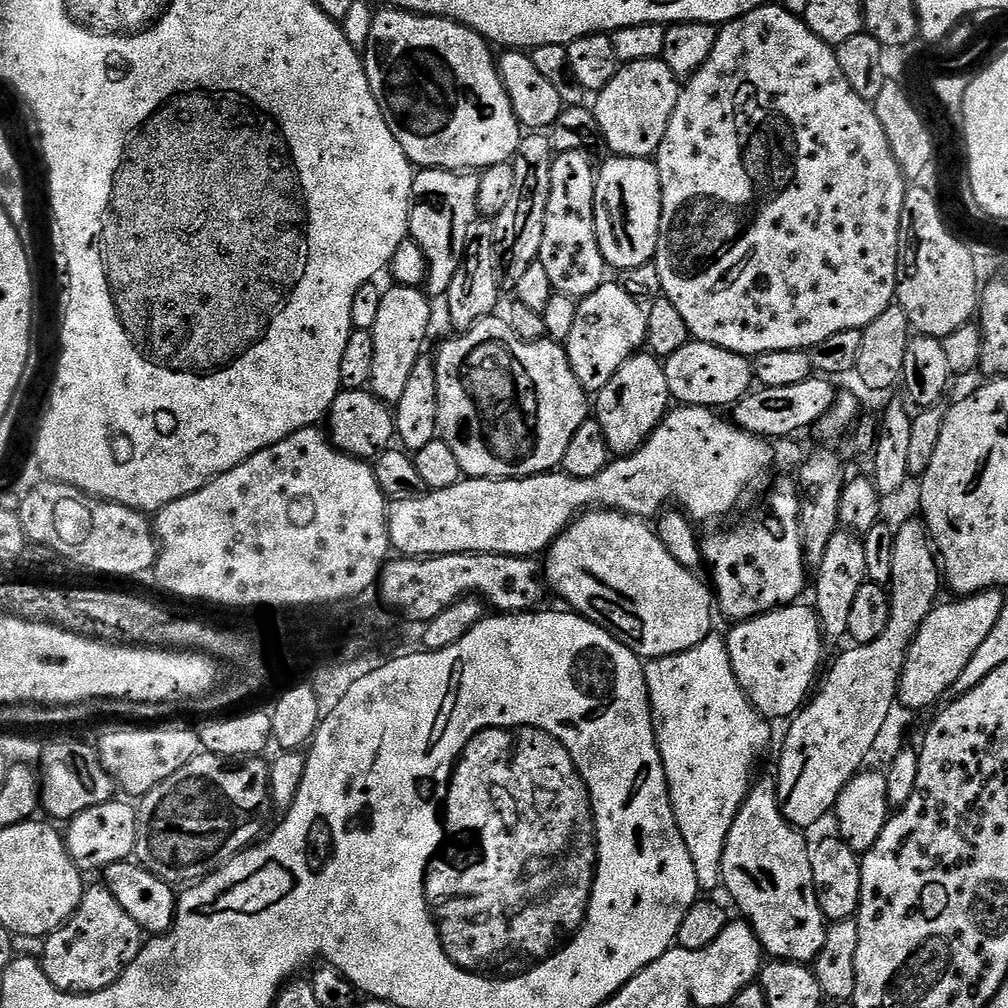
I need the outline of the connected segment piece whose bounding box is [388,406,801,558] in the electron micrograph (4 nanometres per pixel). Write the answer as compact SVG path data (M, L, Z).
M676 406L664 421L650 434L650 438L637 452L613 459L604 467L602 474L594 478L565 476L563 471L553 470L542 476L522 476L515 480L478 480L461 478L449 488L429 490L424 496L394 500L388 506L388 539L401 557L423 558L445 556L459 552L493 552L499 556L535 557L551 548L565 528L593 506L604 510L625 512L637 518L656 518L665 511L667 500L673 500L677 509L683 510L693 521L712 520L731 510L736 499L748 488L756 471L767 460L777 456L784 464L801 463L800 448L785 438L773 447L763 436L749 436L731 419L722 417L711 408Z

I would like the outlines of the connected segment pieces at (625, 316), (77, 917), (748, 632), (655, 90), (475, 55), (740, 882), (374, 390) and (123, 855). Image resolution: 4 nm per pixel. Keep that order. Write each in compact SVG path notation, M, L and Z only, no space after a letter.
M606 282L594 294L583 297L577 303L574 327L570 329L570 338L566 341L568 361L585 392L601 392L618 374L618 370L645 347L648 335L648 321L641 301L630 298L619 283Z
M103 886L89 887L82 902L59 930L43 941L42 963L46 978L60 992L87 994L108 988L123 974L124 969L138 958L142 947L142 929L126 910L122 910L118 898Z
M797 602L733 623L729 628L732 629L726 632L726 639L730 666L748 701L772 722L795 716L809 699L824 660L826 637L820 629L815 607L807 608L804 602Z
M663 59L643 60L633 64L625 64L620 72L595 97L594 111L598 118L598 126L602 126L602 134L608 143L609 153L617 156L655 157L656 151L662 146L662 138L666 138L666 130L670 126L670 118L674 114L674 106L680 97L681 81L664 64Z
M381 7L382 10L372 20L372 29L368 32L368 40L372 45L368 48L368 56L363 57L364 69L370 82L370 90L374 90L377 102L388 117L390 130L394 130L394 138L406 150L408 159L412 161L417 169L442 168L445 172L468 172L469 170L483 170L490 166L509 163L515 157L516 151L520 148L522 139L522 125L520 119L514 114L514 106L508 97L506 86L500 77L497 57L492 57L493 45L484 37L459 24L456 20L449 20L447 16L422 16L415 12L406 12L403 8Z
M757 779L730 826L730 834L724 843L720 879L723 891L728 891L733 902L744 911L741 912L743 919L756 931L760 947L771 959L811 965L822 950L828 924L818 906L814 870L810 870L810 844L804 841L804 836L805 833L782 814L776 797L776 780Z
M392 286L392 289L384 292L382 306L378 309L378 319L374 322L371 331L374 338L374 374L370 391L372 395L389 406L395 406L402 398L402 393L406 390L406 382L410 382L410 378L414 374L414 366L420 361L420 357L425 351L424 343L428 340L428 327L432 324L431 303L433 304L433 301L419 288Z
M113 798L102 806L90 806L90 810L82 810L82 814L67 821L68 832L64 836L64 845L68 848L74 866L84 874L99 873L112 864L128 860L136 850L137 811L135 803L124 798Z

